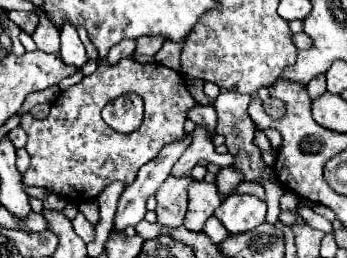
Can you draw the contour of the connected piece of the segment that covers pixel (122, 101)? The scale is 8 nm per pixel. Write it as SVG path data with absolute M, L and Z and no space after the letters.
M125 93L113 101L109 101L103 111L103 121L119 131L119 133L131 133L139 129L143 121L143 99L137 93Z

